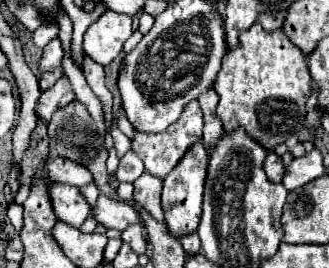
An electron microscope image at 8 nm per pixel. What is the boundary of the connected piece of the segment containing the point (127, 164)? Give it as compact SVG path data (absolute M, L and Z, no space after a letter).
M128 150L120 158L120 164L118 164L118 170L116 170L116 178L118 178L118 182L134 182L142 172L144 172L142 160L138 156L134 156L132 150Z

